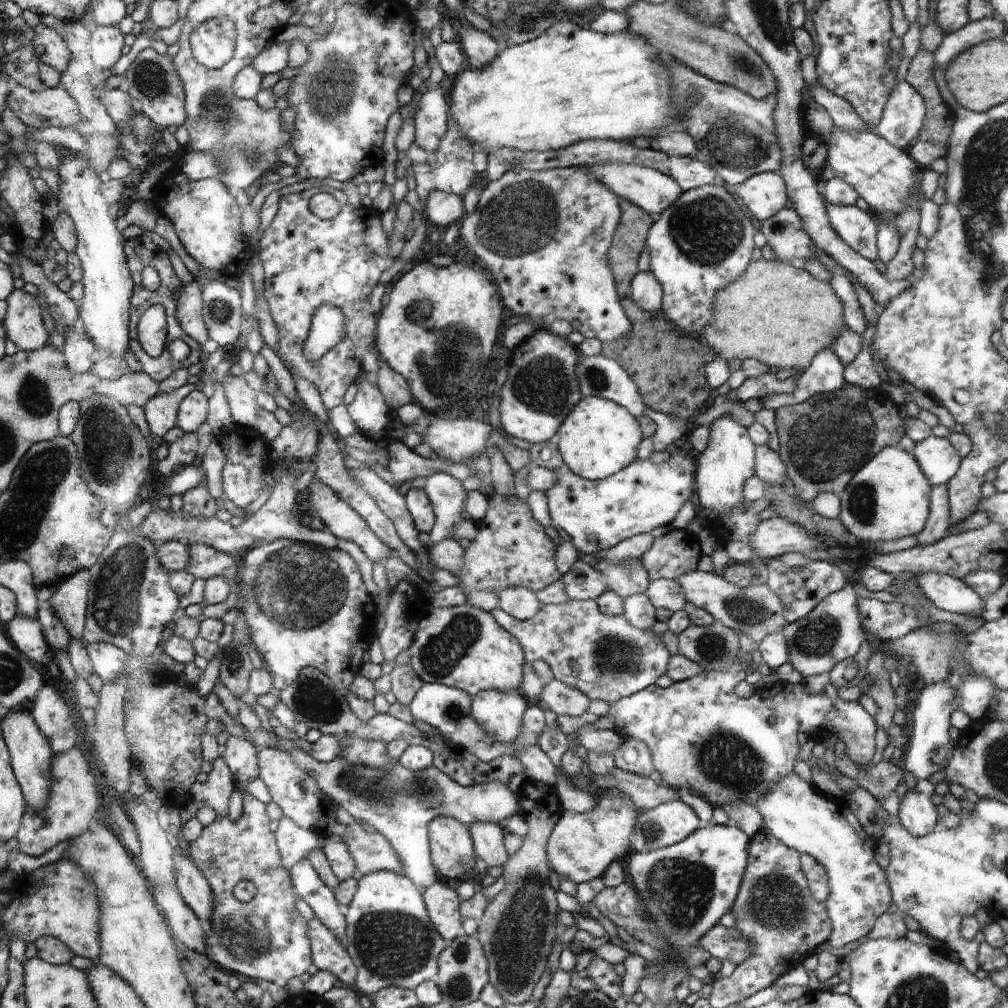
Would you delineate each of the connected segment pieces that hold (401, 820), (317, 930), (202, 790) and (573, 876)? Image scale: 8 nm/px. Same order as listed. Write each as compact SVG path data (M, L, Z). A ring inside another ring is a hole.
M214 693L207 697L207 714L210 719L224 723L231 736L247 739L255 748L283 751L297 768L312 772L318 789L336 806L348 811L352 818L375 828L376 833L391 844L395 854L402 859L403 875L421 889L428 889L438 880L431 858L430 839L426 834L426 827L434 818L451 817L470 826L485 821L501 825L519 810L517 794L511 791L509 784L487 783L462 787L435 768L434 764L425 770L412 771L398 763L393 767L374 769L364 764L347 762L342 756L328 763L317 762L300 748L283 747L274 732L266 732L262 727L260 730L248 731L238 716L232 716Z
M318 918L308 921L308 935L311 942L313 963L318 971L330 971L339 980L338 986L352 986L358 980L358 968L354 960L347 954L346 946Z
M222 754L214 763L206 783L197 782L192 789L193 799L206 802L209 807L218 812L219 817L230 814L230 800L238 790L236 775L230 769Z
M601 790L595 796L595 810L585 814L563 812L547 846L547 860L552 863L554 878L564 878L575 886L602 878L612 862L620 862L628 856L629 838L639 814L618 790Z

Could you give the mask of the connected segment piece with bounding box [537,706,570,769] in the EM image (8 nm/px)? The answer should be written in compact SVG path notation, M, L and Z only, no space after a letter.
M547 706L543 707L545 728L537 745L548 755L551 764L560 769L562 756L570 749L570 738L566 737L556 725L557 715Z

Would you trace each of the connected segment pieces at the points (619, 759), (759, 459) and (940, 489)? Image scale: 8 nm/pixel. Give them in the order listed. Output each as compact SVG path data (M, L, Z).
M624 738L621 748L613 755L615 766L622 771L649 778L655 771L648 748L637 739Z
M760 445L755 451L755 476L766 485L784 486L784 479L787 478L786 464L768 445Z
M939 485L931 491L930 517L926 528L917 536L920 546L932 545L944 539L952 526L947 486Z

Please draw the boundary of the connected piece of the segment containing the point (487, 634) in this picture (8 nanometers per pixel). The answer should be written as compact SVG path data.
M467 603L457 607L433 608L432 613L420 622L409 652L411 653L410 666L423 683L455 687L466 692L470 697L489 689L519 690L522 666L526 663L519 640L500 627L491 612L484 612Z

